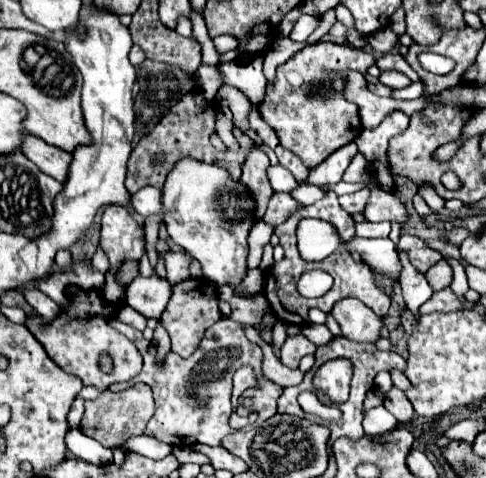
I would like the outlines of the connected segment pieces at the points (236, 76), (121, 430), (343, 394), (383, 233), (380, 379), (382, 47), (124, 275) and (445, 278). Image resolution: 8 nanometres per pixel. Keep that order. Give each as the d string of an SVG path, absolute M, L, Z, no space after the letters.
M260 55L244 66L236 66L234 62L219 63L218 72L224 84L242 90L244 94L248 94L250 100L264 100L266 78L262 61L263 57Z
M134 384L118 394L110 392L110 390L104 390L96 400L88 400L86 402L86 410L84 410L84 416L82 416L82 424L80 424L80 430L98 440L100 444L104 444L106 448L112 448L112 446L122 446L126 438L130 436L136 436L136 434L142 434L148 420L152 418L154 414L154 400L152 400L152 390L148 384Z
M334 358L324 362L314 374L314 386L330 402L342 404L348 398L352 380L352 364L346 358Z
M358 222L358 224L356 224L356 236L366 236L366 238L388 238L388 234L390 234L390 224L388 224L388 222L380 222L380 224Z
M379 372L374 379L374 385L382 394L386 394L393 387L389 372Z
M384 28L384 30L378 30L376 34L370 34L368 42L376 54L388 54L398 42L398 36L390 28Z
M126 262L120 270L120 280L124 284L130 284L138 276L138 262Z
M442 258L440 262L436 262L428 272L426 272L426 280L432 286L432 290L442 290L444 286L450 284L452 280L452 266L448 264L446 258Z

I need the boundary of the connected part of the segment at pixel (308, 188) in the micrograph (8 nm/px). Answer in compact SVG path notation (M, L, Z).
M302 182L302 184L292 192L292 196L294 196L300 204L314 204L316 200L324 198L322 190L320 190L318 186L314 186L314 184L308 184L308 182Z

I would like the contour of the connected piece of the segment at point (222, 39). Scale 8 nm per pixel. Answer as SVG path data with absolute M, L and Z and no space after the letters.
M216 36L214 38L214 46L218 52L228 52L228 50L236 50L238 48L238 40L234 36Z

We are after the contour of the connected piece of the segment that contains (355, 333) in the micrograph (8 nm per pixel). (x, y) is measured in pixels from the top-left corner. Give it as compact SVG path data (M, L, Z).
M344 298L332 308L334 320L340 324L342 336L352 342L376 342L382 318L356 298Z

